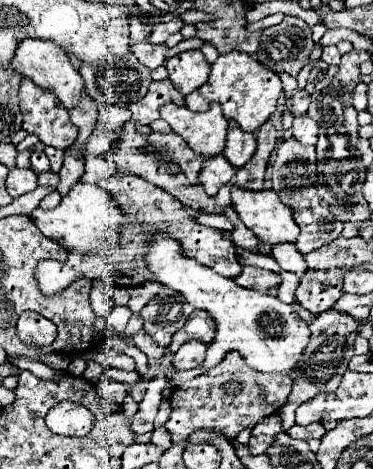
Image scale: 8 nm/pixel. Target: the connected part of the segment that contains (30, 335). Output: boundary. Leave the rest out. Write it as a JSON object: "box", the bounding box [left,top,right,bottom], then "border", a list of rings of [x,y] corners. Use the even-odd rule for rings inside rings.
{"box":[16,312,56,346],"border":[[[24,312],[18,318],[18,326],[16,326],[16,334],[18,338],[28,344],[28,346],[48,346],[52,344],[52,340],[56,338],[56,326],[52,326],[50,320],[46,320],[44,316],[36,314],[36,312]]]}

